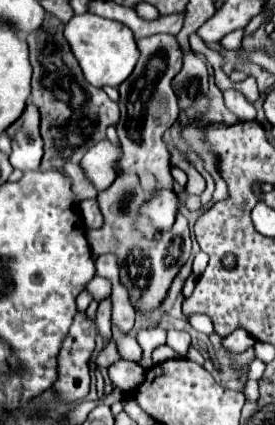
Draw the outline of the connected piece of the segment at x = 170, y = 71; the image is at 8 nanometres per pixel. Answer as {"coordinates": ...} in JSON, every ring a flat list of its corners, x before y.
{"coordinates":[[151,35,139,39,137,47,141,51,141,57,135,65,135,71,125,83,119,85,121,121,115,125,115,129,123,147,123,175,115,179,115,183,107,191,101,191,97,195,97,203,103,213,103,227,87,229,85,235,95,255,117,255,121,283,129,293,131,305,143,315,149,315,151,311,161,307,175,275,189,259,191,237,187,219,181,213,177,215,175,227,171,231,165,231,165,235,157,235,153,241,143,239,143,235,133,229,139,203,143,203,143,199,147,199,155,187,173,189,173,177,169,173,169,151,163,143,163,133,175,123,179,115,171,81,181,67,181,49,171,35]]}

